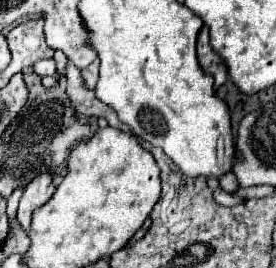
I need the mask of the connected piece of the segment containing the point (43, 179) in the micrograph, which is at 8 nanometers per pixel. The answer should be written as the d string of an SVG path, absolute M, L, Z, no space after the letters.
M41 173L37 175L23 191L21 203L19 203L19 213L17 213L17 221L23 227L23 231L29 231L31 227L31 215L35 209L39 209L41 205L45 205L55 193L55 187L51 183L51 175L49 173Z

